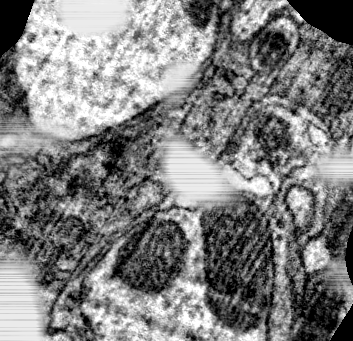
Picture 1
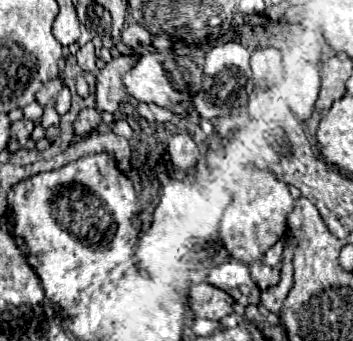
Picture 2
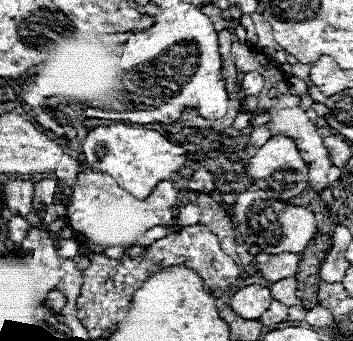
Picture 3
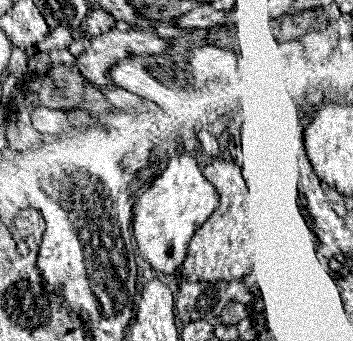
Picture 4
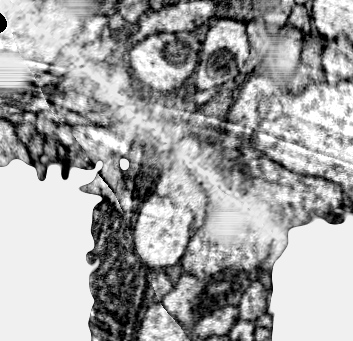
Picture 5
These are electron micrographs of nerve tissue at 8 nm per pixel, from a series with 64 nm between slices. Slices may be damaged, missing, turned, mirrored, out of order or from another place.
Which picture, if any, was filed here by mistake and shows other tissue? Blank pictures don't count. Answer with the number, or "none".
1

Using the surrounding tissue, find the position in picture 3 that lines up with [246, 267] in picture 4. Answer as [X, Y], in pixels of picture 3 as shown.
[78, 224]

